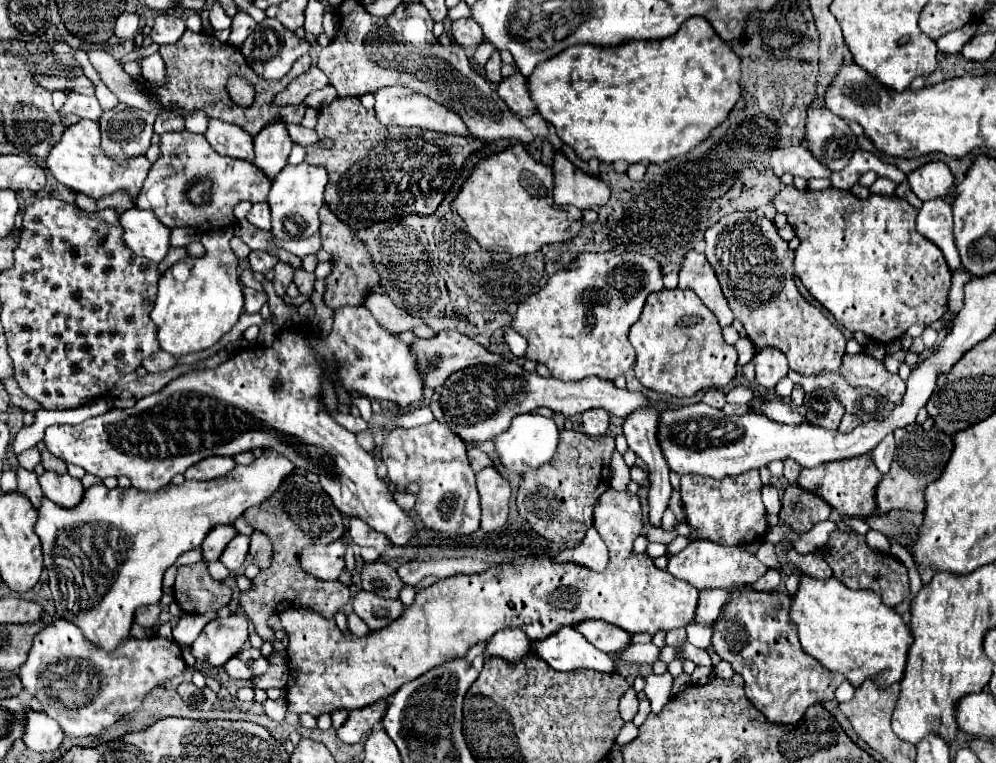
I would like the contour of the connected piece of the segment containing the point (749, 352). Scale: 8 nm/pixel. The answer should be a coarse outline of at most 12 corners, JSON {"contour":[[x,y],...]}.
{"contour":[[740,338],[734,346],[738,350],[738,364],[752,360],[752,342]]}

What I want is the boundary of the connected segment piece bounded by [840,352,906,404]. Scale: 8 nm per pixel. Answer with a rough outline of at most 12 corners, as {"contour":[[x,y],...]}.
{"contour":[[864,352],[840,366],[850,386],[868,386],[894,404],[906,390],[898,374]]}

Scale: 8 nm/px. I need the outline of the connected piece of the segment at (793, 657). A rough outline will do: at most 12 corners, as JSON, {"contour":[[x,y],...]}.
{"contour":[[732,590],[712,648],[772,722],[834,700],[792,598]]}

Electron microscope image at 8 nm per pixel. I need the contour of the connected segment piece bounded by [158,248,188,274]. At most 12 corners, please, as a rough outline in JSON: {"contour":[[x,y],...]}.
{"contour":[[170,248],[158,264],[158,272],[166,272],[176,260],[184,260],[186,248]]}

